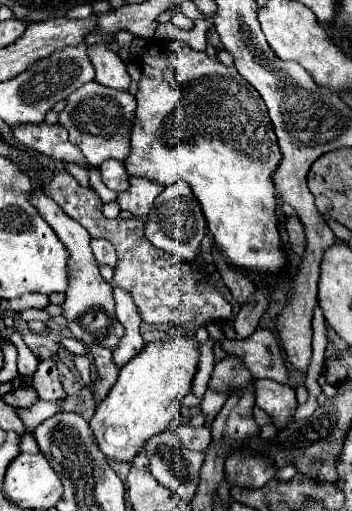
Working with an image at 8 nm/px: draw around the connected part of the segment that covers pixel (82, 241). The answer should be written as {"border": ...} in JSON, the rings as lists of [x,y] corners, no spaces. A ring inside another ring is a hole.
{"border":[[[31,191],[31,203],[35,205],[35,209],[39,209],[41,217],[53,227],[53,231],[57,233],[57,237],[63,241],[63,245],[69,251],[69,289],[65,293],[65,303],[63,303],[63,317],[69,323],[71,333],[75,335],[75,339],[83,341],[85,345],[101,345],[109,351],[115,351],[119,347],[121,337],[125,335],[123,325],[117,321],[115,317],[115,299],[113,299],[113,287],[101,277],[99,273],[99,265],[93,257],[93,251],[89,247],[89,233],[77,223],[73,221],[69,215],[63,213],[63,209],[51,199],[47,197],[43,191]]]}

